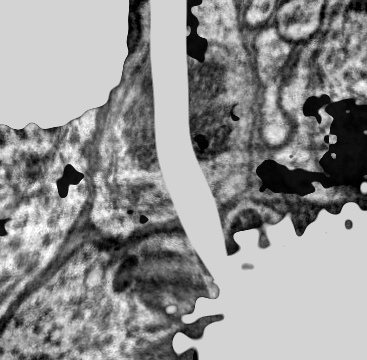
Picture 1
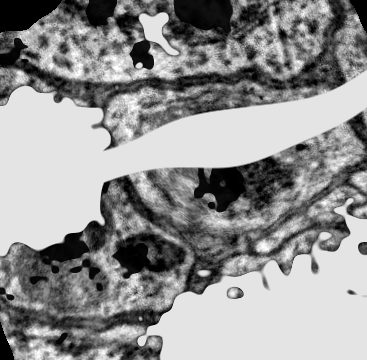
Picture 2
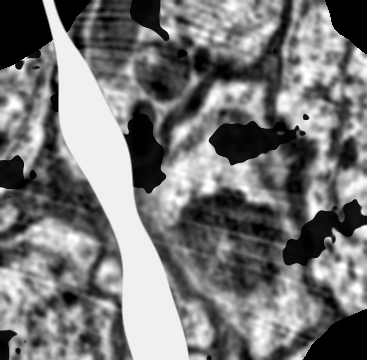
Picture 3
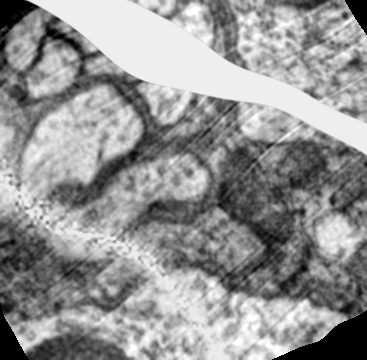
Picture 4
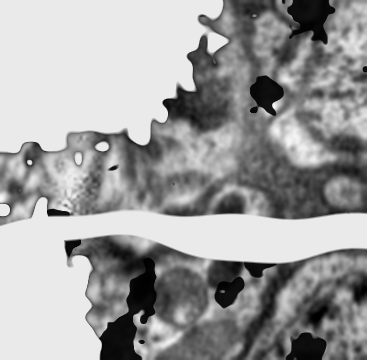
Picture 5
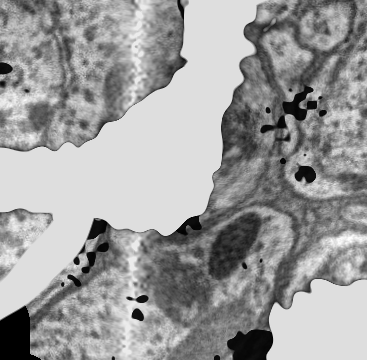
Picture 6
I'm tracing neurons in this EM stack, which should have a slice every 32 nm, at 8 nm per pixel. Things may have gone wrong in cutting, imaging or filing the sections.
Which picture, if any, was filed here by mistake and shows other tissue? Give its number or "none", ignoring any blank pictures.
4

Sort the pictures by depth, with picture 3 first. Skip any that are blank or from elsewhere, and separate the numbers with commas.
3, 5, 1, 6, 2

